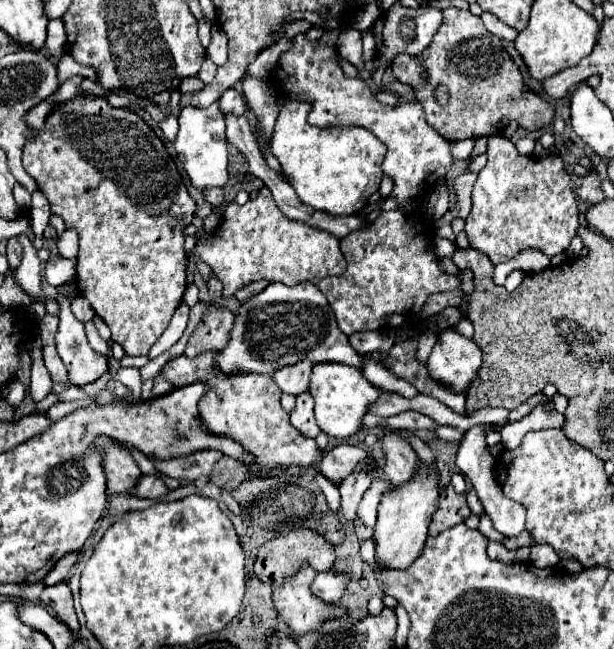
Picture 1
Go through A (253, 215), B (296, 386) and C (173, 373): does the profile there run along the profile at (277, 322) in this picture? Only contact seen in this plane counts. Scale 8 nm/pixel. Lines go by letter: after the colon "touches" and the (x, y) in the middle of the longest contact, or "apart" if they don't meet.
A: touches (293, 285)
B: touches (293, 364)
C: touches (236, 371)

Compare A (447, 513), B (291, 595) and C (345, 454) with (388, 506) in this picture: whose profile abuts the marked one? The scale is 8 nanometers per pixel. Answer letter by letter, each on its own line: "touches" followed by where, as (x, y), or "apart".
A: touches (434, 512)
B: apart
C: apart

